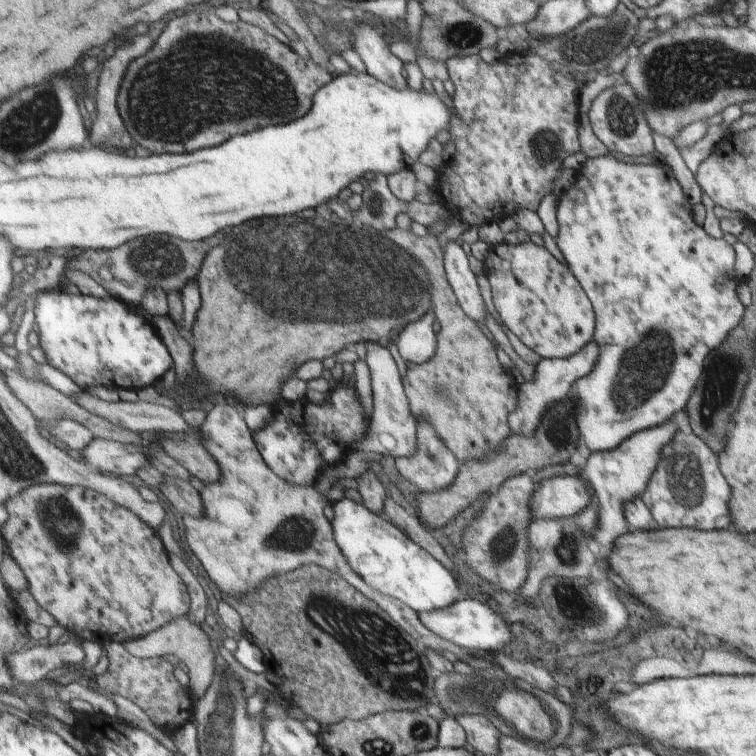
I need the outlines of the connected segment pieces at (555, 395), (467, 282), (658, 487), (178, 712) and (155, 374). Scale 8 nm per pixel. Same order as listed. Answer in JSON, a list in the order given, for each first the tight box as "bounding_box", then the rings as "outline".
[{"bounding_box":[510,340,600,437],"outline":[[[596,340],[588,342],[577,354],[572,354],[569,358],[542,359],[535,368],[535,378],[530,382],[524,382],[520,385],[520,403],[514,415],[510,417],[513,434],[522,434],[524,437],[530,436],[536,432],[544,412],[558,400],[566,398],[566,394],[572,392],[575,383],[592,372],[596,366],[596,360],[600,356],[600,346]]]},{"bounding_box":[443,240,488,324],"outline":[[[452,240],[443,250],[443,262],[447,279],[455,290],[463,311],[485,324],[488,310],[476,281],[476,271],[470,269],[468,255],[458,242]]]},{"bounding_box":[641,430,734,530],"outline":[[[679,430],[662,451],[658,465],[641,493],[641,500],[651,510],[657,527],[666,530],[712,530],[720,516],[728,516],[732,510],[734,492],[720,467],[720,454],[696,434]]]},{"bounding_box":[91,641,195,735],"outline":[[[118,641],[106,644],[105,650],[111,662],[110,671],[102,677],[91,677],[97,689],[107,695],[116,692],[128,696],[143,708],[157,727],[169,735],[191,722],[195,712],[194,696],[190,687],[183,686],[178,681],[174,674],[176,667],[172,663],[162,656],[157,658],[136,656],[124,643]]]},{"bounding_box":[30,288,176,391],"outline":[[[59,288],[35,292],[30,297],[34,297],[36,304],[34,315],[40,329],[40,346],[47,354],[49,364],[70,376],[83,391],[92,386],[140,391],[158,384],[166,376],[166,372],[176,367],[166,342],[156,328],[155,320],[148,320],[136,310],[135,305],[125,302],[124,299],[114,296],[112,300],[102,300],[82,292],[67,293]]]}]

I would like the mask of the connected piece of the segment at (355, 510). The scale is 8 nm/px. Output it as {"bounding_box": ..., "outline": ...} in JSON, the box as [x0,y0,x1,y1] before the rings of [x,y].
{"bounding_box":[333,499,460,614],"outline":[[[343,499],[333,505],[334,538],[355,574],[373,590],[396,598],[417,614],[452,606],[460,596],[454,576],[428,552],[417,546],[384,515],[374,514],[363,504]]]}

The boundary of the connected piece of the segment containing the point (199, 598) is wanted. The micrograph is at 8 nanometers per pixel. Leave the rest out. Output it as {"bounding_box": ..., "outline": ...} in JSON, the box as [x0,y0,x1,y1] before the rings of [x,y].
{"bounding_box":[170,554,211,626],"outline":[[[170,554],[171,560],[176,571],[182,576],[184,582],[189,587],[191,598],[193,599],[193,608],[188,614],[193,623],[200,626],[205,621],[211,620],[211,611],[208,606],[208,596],[204,590],[204,584],[200,582],[200,578],[194,574],[194,570],[188,566],[185,558],[178,554]]]}

